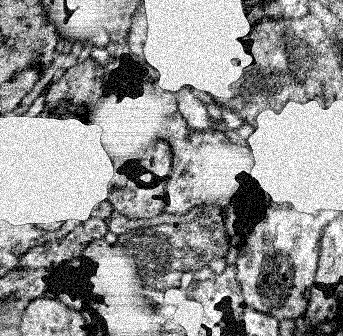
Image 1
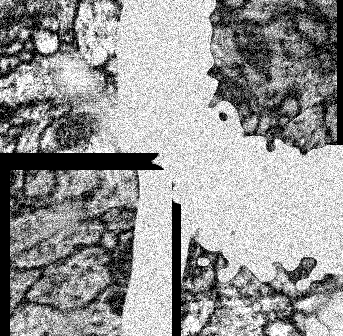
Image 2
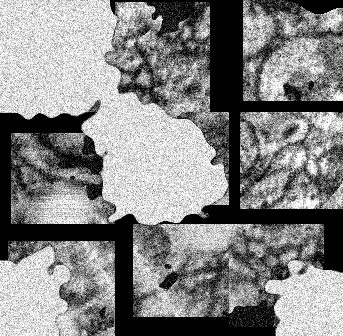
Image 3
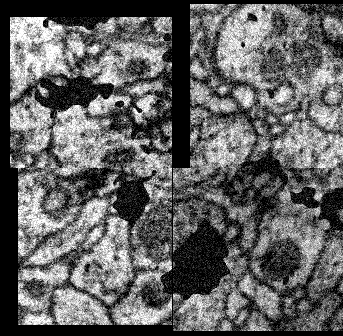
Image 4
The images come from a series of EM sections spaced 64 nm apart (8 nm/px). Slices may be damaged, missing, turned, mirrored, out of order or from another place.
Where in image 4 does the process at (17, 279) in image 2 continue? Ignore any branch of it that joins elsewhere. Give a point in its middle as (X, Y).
(29, 290)

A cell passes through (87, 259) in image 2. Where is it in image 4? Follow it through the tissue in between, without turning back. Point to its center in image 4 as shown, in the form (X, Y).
(103, 273)

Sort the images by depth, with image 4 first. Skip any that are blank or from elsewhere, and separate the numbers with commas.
4, 1, 3, 2

